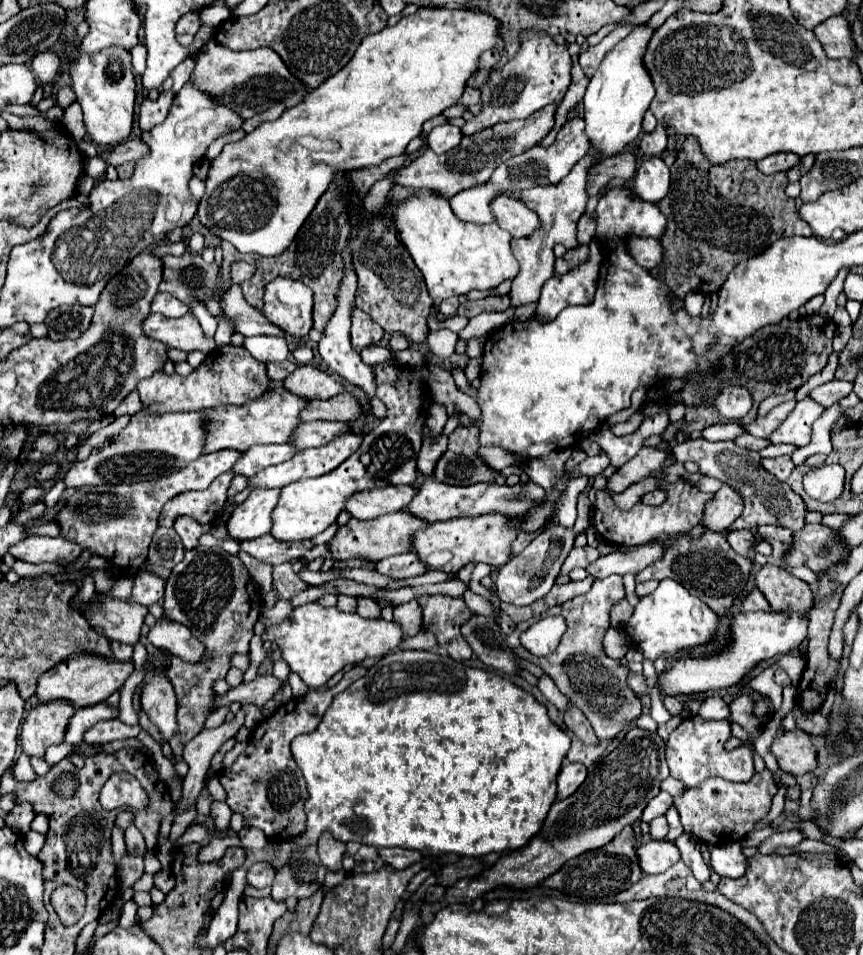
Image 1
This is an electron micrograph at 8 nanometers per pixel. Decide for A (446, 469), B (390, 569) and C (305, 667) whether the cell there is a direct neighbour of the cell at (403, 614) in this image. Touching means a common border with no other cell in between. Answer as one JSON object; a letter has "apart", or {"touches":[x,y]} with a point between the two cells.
{"A":"apart","B":"apart","C":{"touches":[400,627]}}

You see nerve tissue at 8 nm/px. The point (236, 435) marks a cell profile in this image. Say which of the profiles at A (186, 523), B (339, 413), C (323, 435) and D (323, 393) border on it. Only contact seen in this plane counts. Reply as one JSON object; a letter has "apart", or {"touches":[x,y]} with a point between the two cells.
{"A":"apart","B":{"touches":[304,409]},"C":{"touches":[295,431]},"D":{"touches":[296,394]}}

